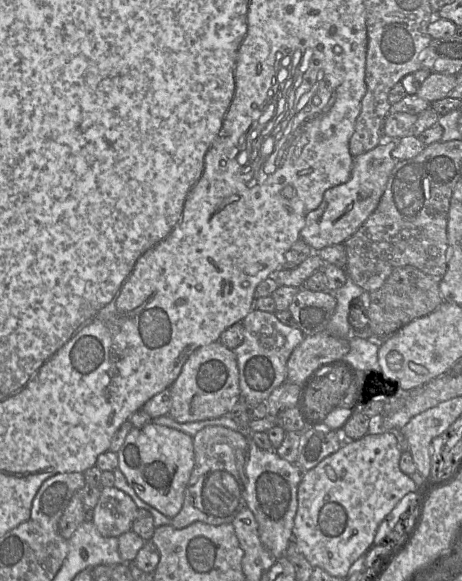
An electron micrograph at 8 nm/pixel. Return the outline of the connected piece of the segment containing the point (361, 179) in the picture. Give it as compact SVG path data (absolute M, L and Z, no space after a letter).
M383 140L372 150L354 157L349 180L326 190L318 208L308 213L305 225L300 232L300 238L314 252L344 243L375 211L386 189L389 176L398 162L392 157L392 151L396 147L397 141Z

